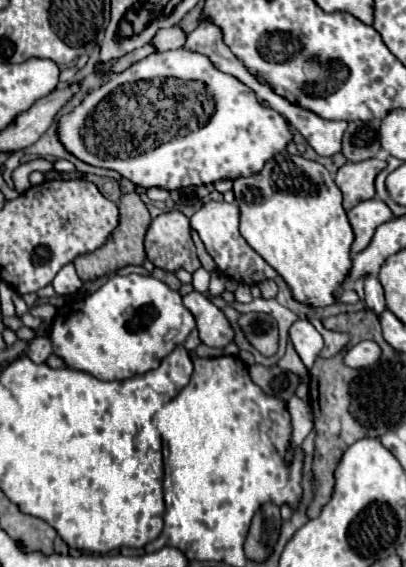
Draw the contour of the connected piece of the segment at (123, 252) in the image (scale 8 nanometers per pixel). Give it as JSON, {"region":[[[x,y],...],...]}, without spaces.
{"region":[[[137,192],[123,194],[121,200],[119,200],[119,226],[111,232],[111,236],[107,238],[107,242],[103,246],[99,246],[97,250],[87,252],[87,254],[81,254],[81,256],[77,256],[73,260],[73,266],[77,268],[79,278],[81,280],[95,280],[95,278],[105,276],[105,274],[111,274],[117,268],[127,266],[127,264],[141,266],[143,260],[145,260],[143,238],[145,238],[145,232],[147,232],[149,224],[151,224],[151,216],[147,212],[147,206],[139,198],[139,194]]]}

